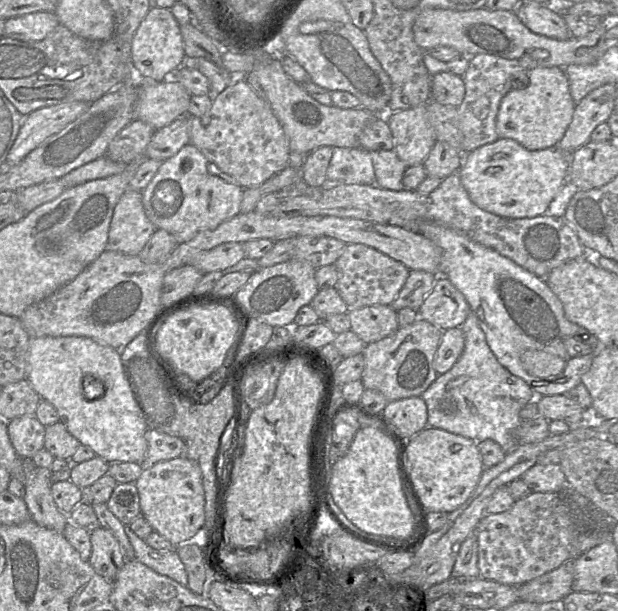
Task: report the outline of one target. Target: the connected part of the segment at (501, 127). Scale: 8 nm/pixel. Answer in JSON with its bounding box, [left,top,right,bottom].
[496,67,575,150]

